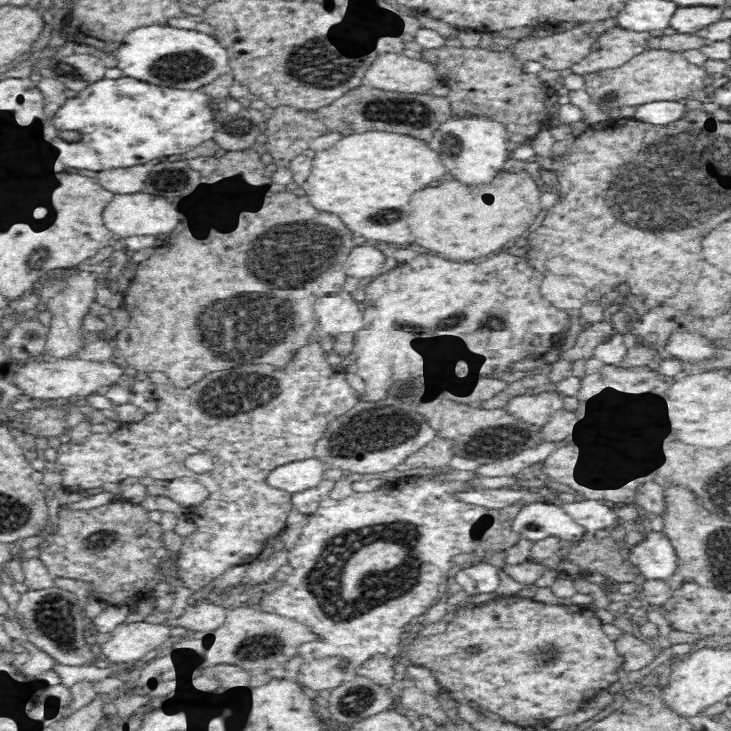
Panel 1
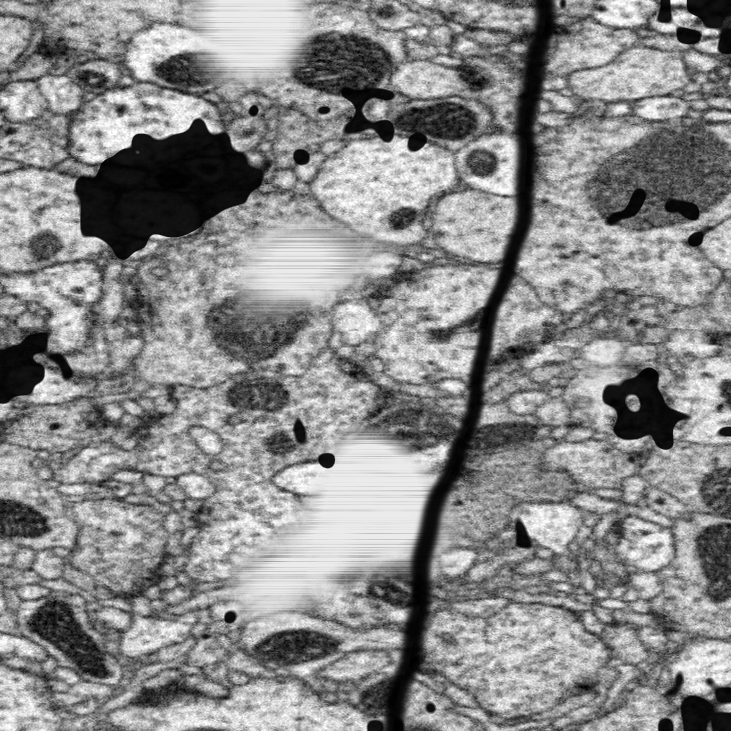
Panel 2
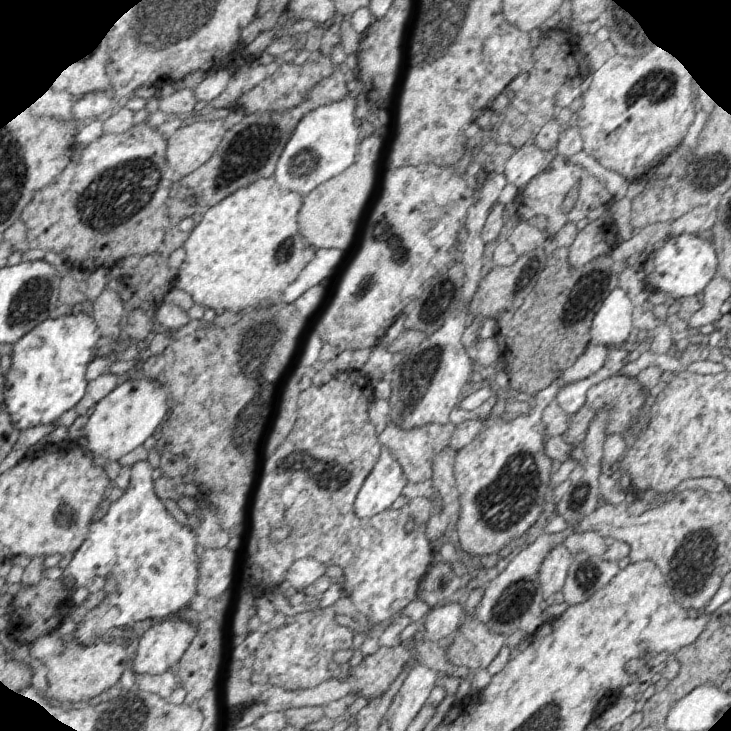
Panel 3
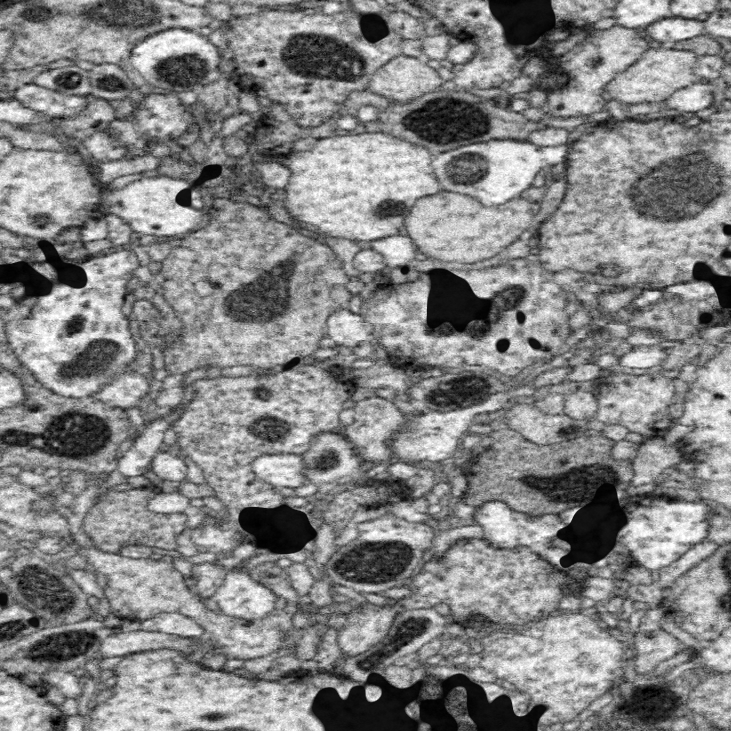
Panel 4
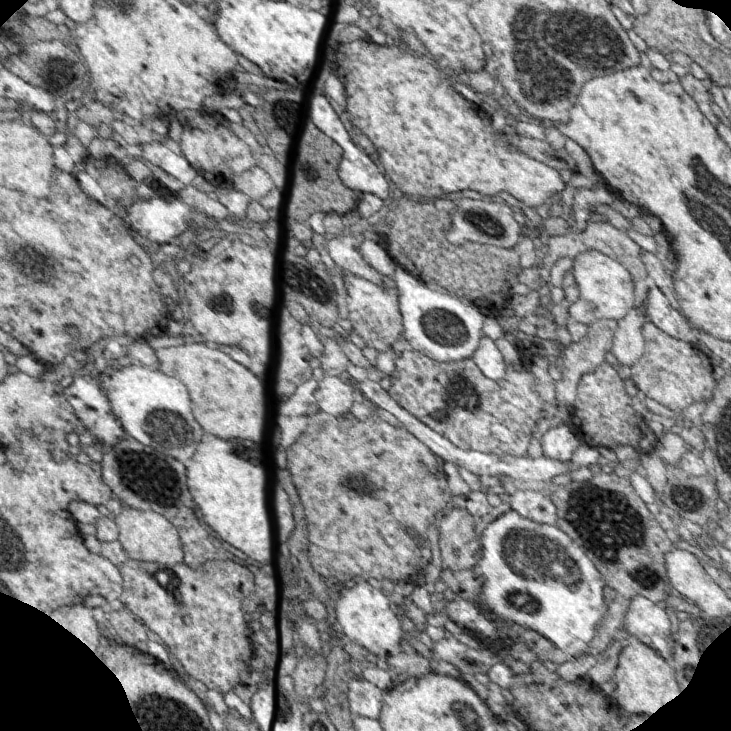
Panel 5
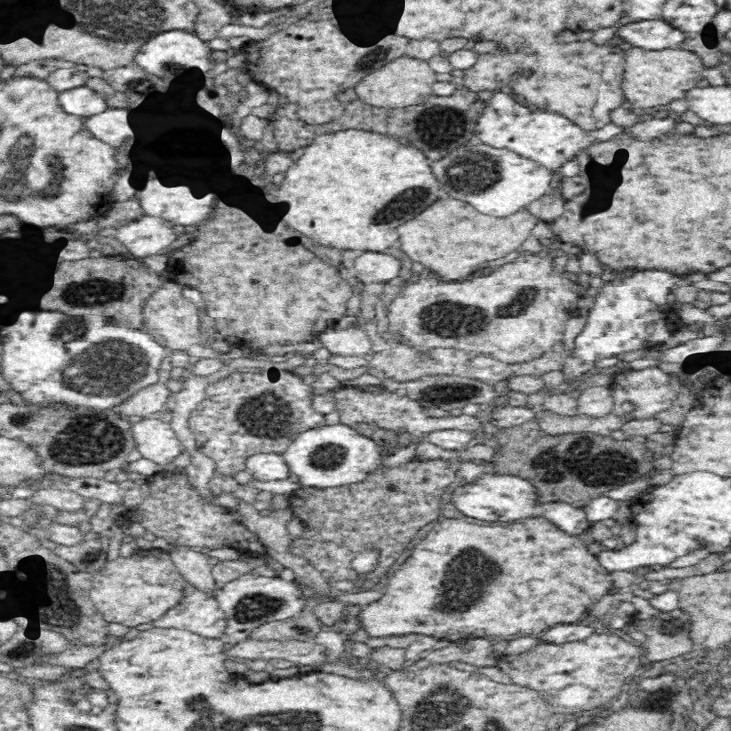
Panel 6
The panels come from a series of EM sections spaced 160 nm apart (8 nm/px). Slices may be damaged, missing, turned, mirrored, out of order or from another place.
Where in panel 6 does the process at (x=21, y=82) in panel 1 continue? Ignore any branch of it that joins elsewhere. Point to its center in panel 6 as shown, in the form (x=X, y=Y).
(x=81, y=102)

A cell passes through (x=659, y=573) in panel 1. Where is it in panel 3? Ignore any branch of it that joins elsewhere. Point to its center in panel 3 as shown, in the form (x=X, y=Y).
(x=685, y=264)

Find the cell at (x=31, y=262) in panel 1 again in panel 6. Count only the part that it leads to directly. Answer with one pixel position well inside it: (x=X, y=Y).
(x=28, y=159)

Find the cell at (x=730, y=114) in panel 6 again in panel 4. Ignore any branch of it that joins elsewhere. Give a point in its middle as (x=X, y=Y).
(x=697, y=98)

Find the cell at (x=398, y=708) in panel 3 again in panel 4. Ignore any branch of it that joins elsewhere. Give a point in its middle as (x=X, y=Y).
(x=174, y=624)

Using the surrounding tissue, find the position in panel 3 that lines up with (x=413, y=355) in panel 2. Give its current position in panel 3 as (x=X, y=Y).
(x=355, y=330)

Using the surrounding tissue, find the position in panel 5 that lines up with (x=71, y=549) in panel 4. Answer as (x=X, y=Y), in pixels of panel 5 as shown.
(x=691, y=449)

